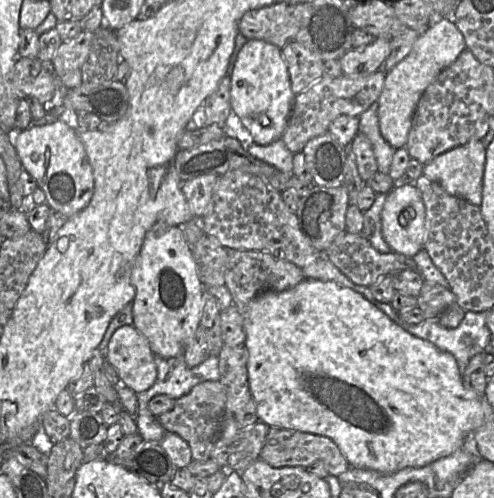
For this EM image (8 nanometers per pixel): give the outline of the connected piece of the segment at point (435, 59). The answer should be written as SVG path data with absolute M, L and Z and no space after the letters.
M446 18L421 33L410 53L386 74L378 98L378 120L383 138L395 149L406 146L417 104L435 78L466 50L463 34Z

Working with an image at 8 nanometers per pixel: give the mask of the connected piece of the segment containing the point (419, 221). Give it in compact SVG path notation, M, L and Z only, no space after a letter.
M395 180L395 187L387 194L381 214L382 236L393 252L412 258L424 248L425 205L415 183Z

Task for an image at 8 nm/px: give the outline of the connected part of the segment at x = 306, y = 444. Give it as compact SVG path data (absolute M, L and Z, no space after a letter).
M277 427L269 428L264 446L260 452L260 458L275 468L288 466L307 467L313 462L321 460L324 462L328 473L336 477L350 467L337 444L329 437Z

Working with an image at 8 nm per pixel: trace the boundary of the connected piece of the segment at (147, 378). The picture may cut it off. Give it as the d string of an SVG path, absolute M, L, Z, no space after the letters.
M133 325L121 326L113 333L106 359L125 385L137 394L148 390L157 380L155 354Z

